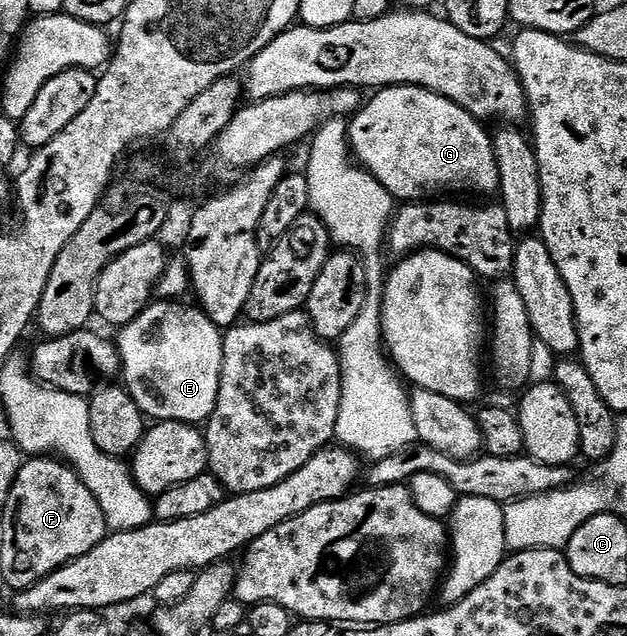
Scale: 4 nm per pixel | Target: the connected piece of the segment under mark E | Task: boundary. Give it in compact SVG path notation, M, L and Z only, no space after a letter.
M152 301L129 325L121 328L117 338L119 360L123 363L121 379L148 420L203 425L217 405L224 332L198 306L186 307L185 304L183 301Z

